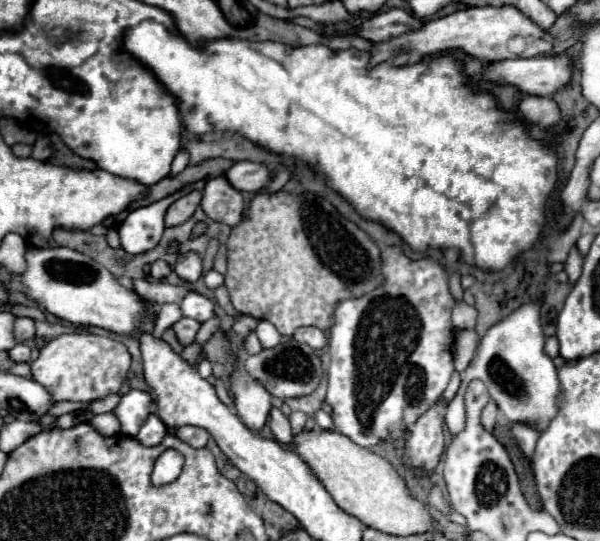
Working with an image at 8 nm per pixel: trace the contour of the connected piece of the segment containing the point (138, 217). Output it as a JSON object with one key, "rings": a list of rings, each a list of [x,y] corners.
{"rings":[[[202,179],[177,191],[176,193],[152,203],[148,207],[134,209],[118,227],[118,235],[122,241],[122,249],[130,255],[142,255],[150,249],[154,249],[162,237],[164,231],[164,213],[170,207],[170,203],[188,194],[192,190],[202,190],[207,180]]]}

